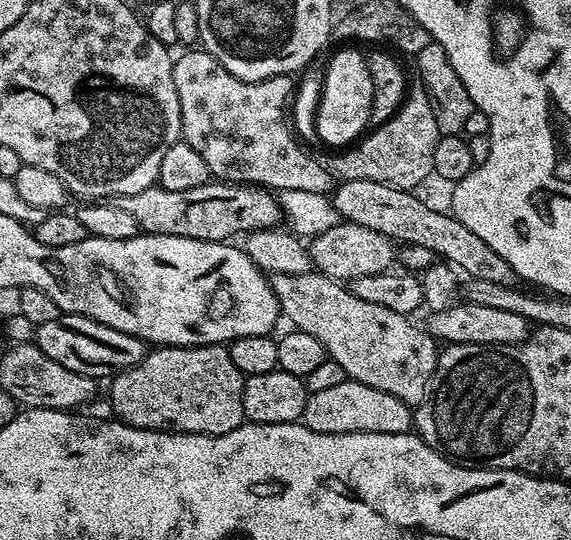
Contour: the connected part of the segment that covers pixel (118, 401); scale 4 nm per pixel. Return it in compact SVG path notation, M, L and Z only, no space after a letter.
M225 344L172 345L155 348L147 352L140 363L128 367L122 373L113 374L110 383L113 416L137 429L157 429L171 433L206 433L210 437L215 437L244 424L244 378L236 363L232 363L232 355Z

